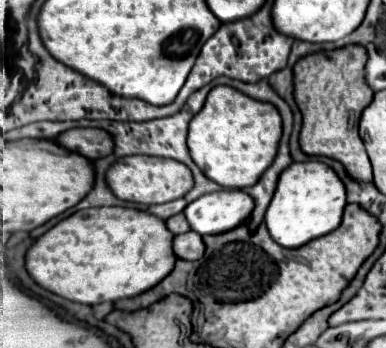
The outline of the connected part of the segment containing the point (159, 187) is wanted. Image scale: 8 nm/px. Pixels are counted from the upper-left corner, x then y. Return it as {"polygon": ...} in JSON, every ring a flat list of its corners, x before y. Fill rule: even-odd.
{"polygon":[[126,156,114,162,106,174,106,182,110,190,130,202,140,204,162,204,176,198,182,198,186,192,192,190,194,178,186,164,172,160,172,158,156,158,156,156]]}

